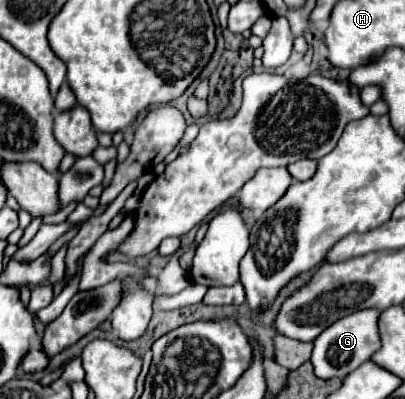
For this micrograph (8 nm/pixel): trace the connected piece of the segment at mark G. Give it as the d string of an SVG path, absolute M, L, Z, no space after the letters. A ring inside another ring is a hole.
M365 308L359 312L353 312L351 316L345 316L331 324L323 334L319 334L313 342L313 354L311 354L311 364L315 376L327 380L327 378L345 378L349 372L353 372L359 364L371 358L375 350L381 348L381 336L379 336L379 320L381 310L377 308Z

